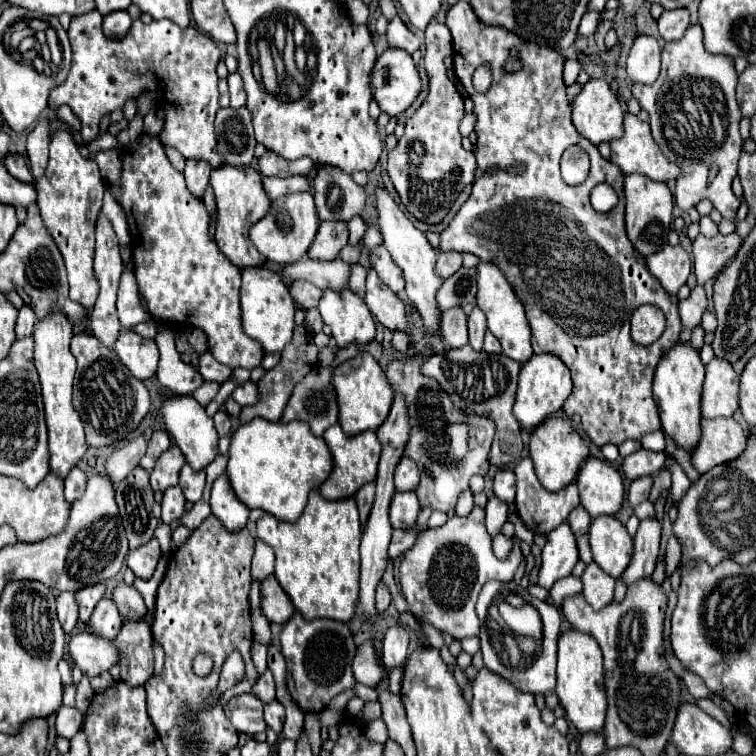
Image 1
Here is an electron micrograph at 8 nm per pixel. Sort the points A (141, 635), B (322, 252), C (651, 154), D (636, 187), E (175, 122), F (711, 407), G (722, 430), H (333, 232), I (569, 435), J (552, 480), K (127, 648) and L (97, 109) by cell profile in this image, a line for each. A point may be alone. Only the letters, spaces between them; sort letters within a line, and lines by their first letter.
A K
B H
C
D
E L
F
G
I J

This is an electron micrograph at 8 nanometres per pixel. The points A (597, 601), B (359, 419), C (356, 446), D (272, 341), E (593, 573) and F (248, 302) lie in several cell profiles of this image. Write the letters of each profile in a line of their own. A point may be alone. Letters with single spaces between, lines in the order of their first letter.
A E
B
C
D F

